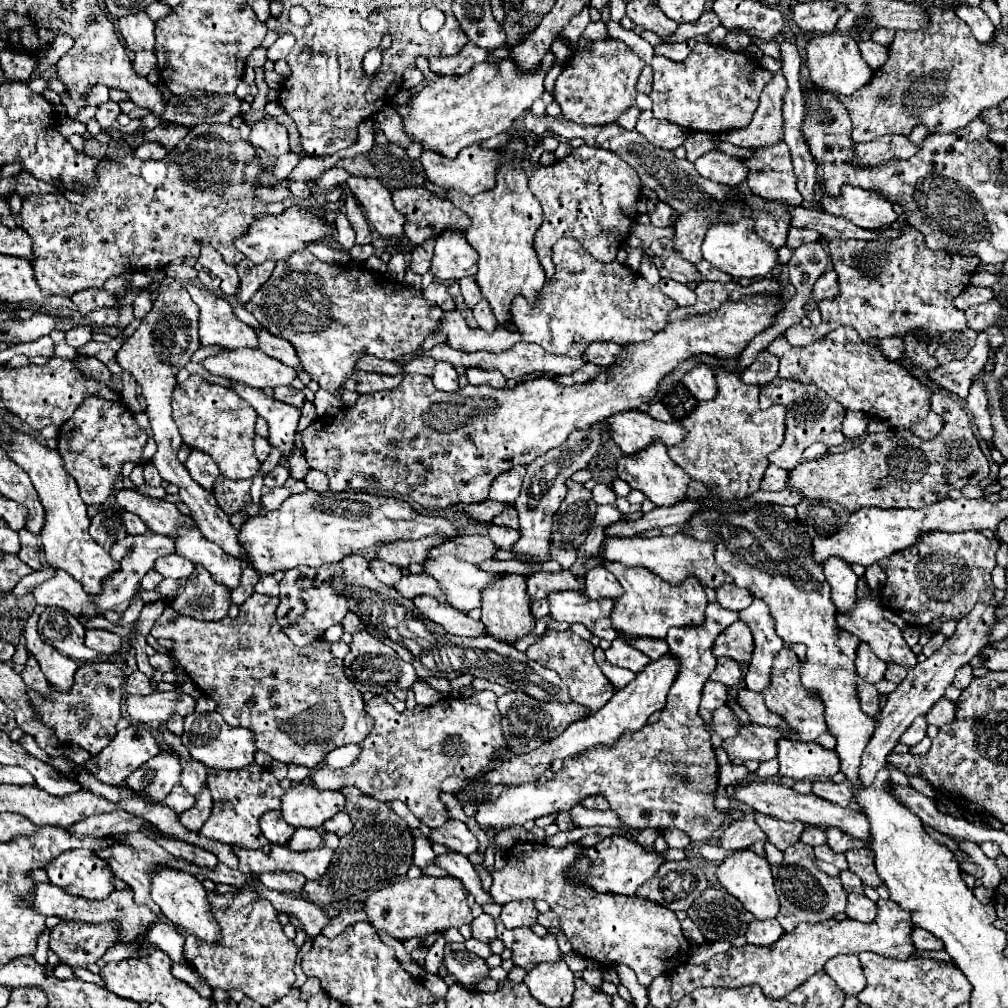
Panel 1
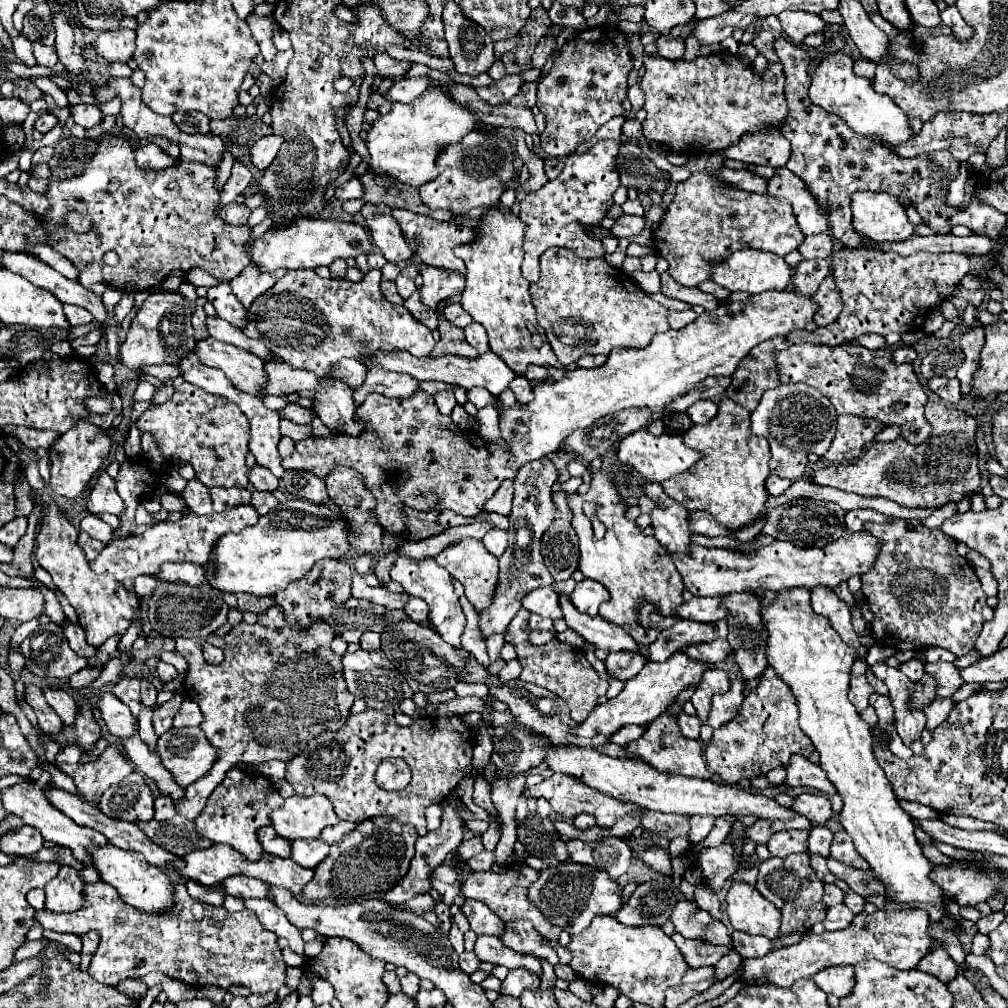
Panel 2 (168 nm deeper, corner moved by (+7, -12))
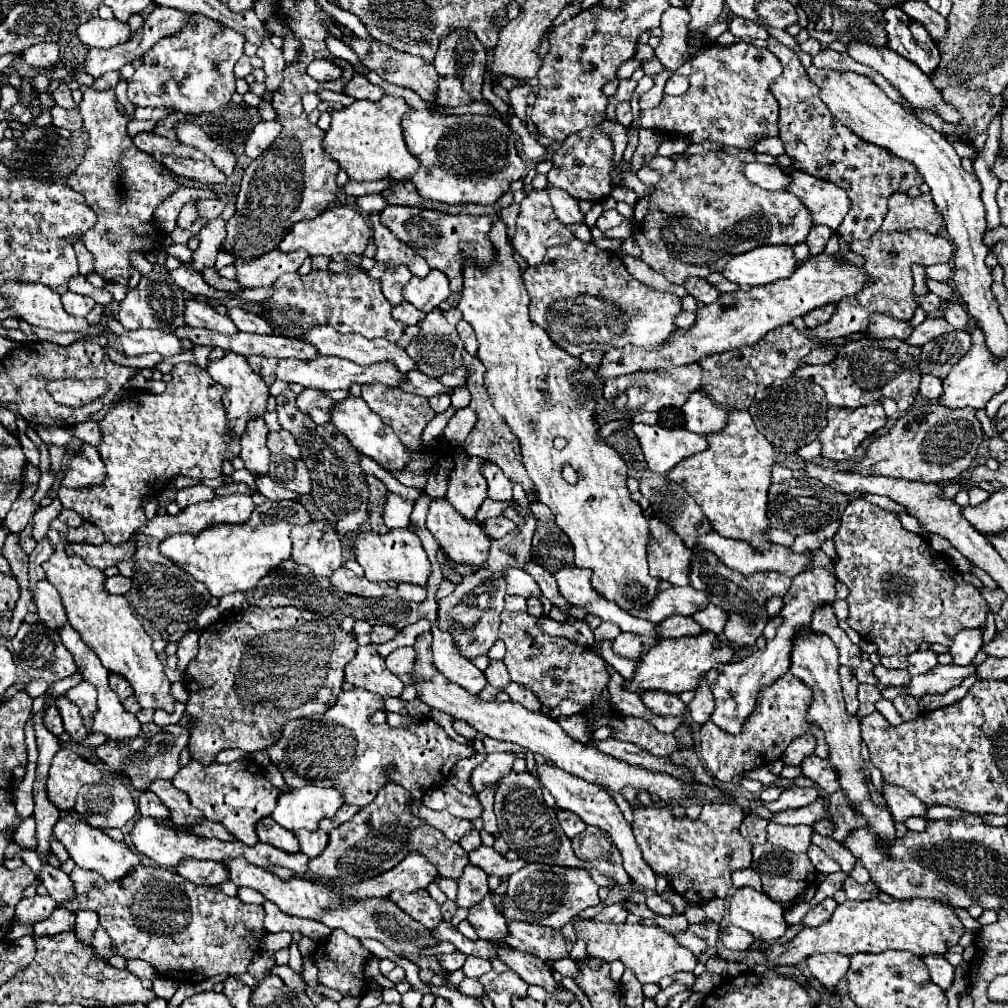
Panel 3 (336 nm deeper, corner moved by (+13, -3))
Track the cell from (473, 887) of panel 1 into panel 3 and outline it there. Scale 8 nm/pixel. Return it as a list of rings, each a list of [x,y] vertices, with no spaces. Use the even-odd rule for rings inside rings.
[[[506,879],[493,892],[489,892],[485,896],[485,901],[481,901],[479,905],[469,909],[469,917],[467,921],[473,925],[473,929],[477,931],[479,939],[489,939],[489,941],[503,941],[509,933],[507,923],[503,919],[503,915],[499,915],[499,911],[495,909],[493,904],[494,894],[505,894],[508,887]]]

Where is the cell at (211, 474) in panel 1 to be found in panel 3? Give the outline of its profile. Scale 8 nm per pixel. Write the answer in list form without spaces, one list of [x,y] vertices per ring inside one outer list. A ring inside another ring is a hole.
[[[193,485],[193,487],[185,487],[181,491],[177,491],[177,505],[179,509],[187,507],[187,505],[193,505],[193,503],[201,503],[201,501],[209,501],[211,497],[215,495],[215,491],[207,485]]]

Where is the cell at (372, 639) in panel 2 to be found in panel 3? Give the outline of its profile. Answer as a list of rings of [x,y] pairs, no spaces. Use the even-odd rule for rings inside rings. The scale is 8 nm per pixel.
[[[375,625],[373,631],[371,631],[371,641],[373,641],[375,645],[387,643],[387,641],[391,641],[397,633],[399,633],[399,629],[395,629],[395,627],[389,627],[389,625]]]

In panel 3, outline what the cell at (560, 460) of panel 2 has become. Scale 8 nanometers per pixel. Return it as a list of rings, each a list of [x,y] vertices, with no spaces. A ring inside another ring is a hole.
[[[501,219],[493,223],[493,229],[491,229],[491,233],[489,233],[489,239],[491,239],[491,243],[493,243],[495,249],[497,249],[497,261],[495,261],[495,265],[491,265],[491,267],[485,269],[485,271],[477,269],[469,259],[465,261],[463,293],[461,293],[461,299],[459,299],[457,309],[463,313],[463,319],[465,319],[465,321],[475,329],[475,333],[477,333],[477,341],[479,341],[479,353],[477,353],[477,357],[479,357],[479,361],[481,361],[481,363],[485,365],[485,369],[487,369],[485,385],[487,385],[487,389],[489,389],[489,393],[491,393],[493,407],[495,407],[495,409],[499,411],[499,415],[507,421],[507,425],[511,427],[511,431],[519,437],[523,463],[525,463],[525,469],[527,469],[529,477],[533,479],[533,483],[535,483],[535,487],[537,487],[539,501],[545,503],[545,505],[555,513],[555,525],[571,539],[573,549],[575,549],[575,565],[577,565],[577,567],[583,567],[583,569],[591,569],[591,571],[593,571],[593,575],[591,575],[593,587],[595,587],[605,599],[615,601],[621,609],[627,609],[627,611],[629,611],[629,609],[635,607],[635,605],[647,605],[647,603],[655,597],[657,585],[659,585],[659,579],[655,579],[655,577],[649,575],[649,565],[647,565],[647,523],[649,523],[649,521],[645,519],[645,515],[643,515],[639,503],[635,503],[635,501],[629,497],[631,493],[629,493],[629,489],[627,489],[627,465],[625,465],[625,461],[621,459],[621,455],[619,455],[605,439],[599,437],[599,425],[593,421],[593,417],[595,417],[595,405],[597,405],[597,401],[603,397],[603,383],[599,381],[599,377],[597,377],[597,373],[595,373],[593,367],[587,367],[579,357],[569,355],[569,353],[567,353],[565,349],[561,349],[555,341],[551,341],[549,335],[547,335],[541,327],[537,327],[537,325],[531,323],[531,319],[529,319],[529,295],[527,295],[527,289],[525,289],[525,285],[523,285],[523,277],[521,277],[519,265],[517,265],[517,261],[513,259],[513,253],[511,253],[513,249],[511,249],[511,245],[509,245],[509,241],[507,241],[507,225],[505,225]],[[559,437],[567,441],[567,445],[565,445],[563,449],[557,449],[557,447],[553,445],[553,441],[559,439]],[[563,465],[571,465],[571,467],[577,471],[577,483],[575,483],[575,485],[569,485],[567,481],[563,481],[563,477],[561,477]]]

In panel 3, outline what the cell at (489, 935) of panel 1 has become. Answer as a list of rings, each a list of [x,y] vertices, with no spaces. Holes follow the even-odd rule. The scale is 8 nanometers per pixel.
[[[501,949],[499,951],[499,959],[503,963],[507,963],[509,969],[513,969],[529,985],[539,985],[547,993],[555,995],[555,999],[559,1003],[577,1001],[575,995],[569,989],[565,989],[561,983],[557,983],[553,979],[551,969],[541,959],[535,959],[535,955],[527,955],[527,953],[521,953],[521,951],[515,951],[515,949]]]

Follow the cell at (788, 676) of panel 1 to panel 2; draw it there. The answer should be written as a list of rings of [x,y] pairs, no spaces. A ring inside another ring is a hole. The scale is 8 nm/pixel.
[[[767,666],[759,676],[759,686],[743,700],[734,721],[715,728],[711,744],[705,746],[705,758],[723,782],[737,784],[743,778],[767,774],[773,768],[787,766],[791,754],[809,756],[815,750],[809,736],[799,728],[797,704],[791,694],[789,686],[781,684],[781,678]]]

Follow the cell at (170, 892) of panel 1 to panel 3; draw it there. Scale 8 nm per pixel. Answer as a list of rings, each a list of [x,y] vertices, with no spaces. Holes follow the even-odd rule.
[[[69,813],[61,815],[59,821],[53,825],[53,837],[67,849],[69,857],[75,861],[77,867],[97,871],[107,881],[121,879],[123,875],[127,875],[127,871],[131,871],[131,867],[139,865],[139,857],[123,841],[113,841],[107,833],[89,827],[87,823],[83,823],[81,819],[77,819]]]

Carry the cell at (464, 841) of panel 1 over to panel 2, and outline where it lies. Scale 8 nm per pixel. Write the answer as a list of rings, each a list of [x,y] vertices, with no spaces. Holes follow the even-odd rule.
[[[483,850],[481,854],[469,858],[469,866],[473,870],[489,870],[491,864],[493,864],[493,852],[487,852],[487,850]]]

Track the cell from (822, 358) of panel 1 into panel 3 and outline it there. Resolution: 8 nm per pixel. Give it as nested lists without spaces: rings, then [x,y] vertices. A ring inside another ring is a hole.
[[[861,339],[839,347],[835,363],[829,363],[827,367],[799,367],[795,375],[821,385],[829,405],[861,407],[879,401],[881,397],[891,397],[899,405],[899,411],[905,413],[919,393],[919,353],[921,347],[907,345],[901,339]]]

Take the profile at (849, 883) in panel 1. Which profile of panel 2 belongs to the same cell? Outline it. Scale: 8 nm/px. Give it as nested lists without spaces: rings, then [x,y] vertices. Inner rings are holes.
[[[853,890],[845,892],[845,900],[843,900],[843,902],[845,902],[845,904],[847,904],[847,908],[851,908],[855,914],[863,912],[863,904],[865,904],[865,900],[863,900],[861,896],[857,896]]]

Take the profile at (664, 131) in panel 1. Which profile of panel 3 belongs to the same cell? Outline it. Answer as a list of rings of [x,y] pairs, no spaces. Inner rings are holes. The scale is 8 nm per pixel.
[[[623,101],[615,107],[615,113],[617,113],[617,121],[625,127],[631,125],[631,107],[629,107],[629,101]]]

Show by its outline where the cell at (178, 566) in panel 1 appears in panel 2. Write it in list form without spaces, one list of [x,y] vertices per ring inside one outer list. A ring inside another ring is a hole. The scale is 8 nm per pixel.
[[[139,576],[135,580],[135,592],[139,596],[149,596],[149,594],[153,594],[153,588],[157,588],[159,584],[161,584],[161,580],[157,580],[153,576]]]

